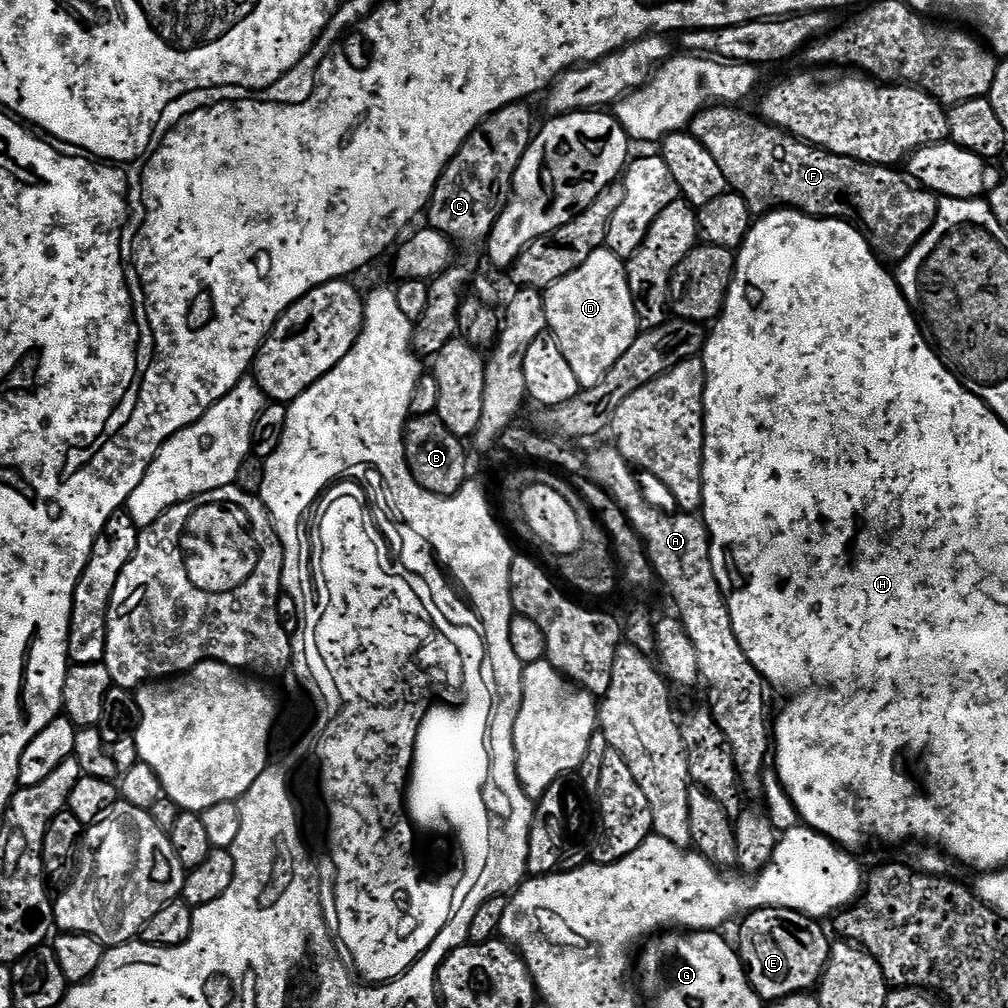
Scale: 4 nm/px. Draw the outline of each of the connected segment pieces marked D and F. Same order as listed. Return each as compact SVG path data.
M607 246L594 250L582 266L551 284L544 292L544 305L548 332L562 346L581 389L598 386L642 331L625 261Z
M736 106L705 107L693 116L690 131L694 138L698 138L698 142L702 142L702 146L706 146L706 150L710 150L710 154L714 154L714 162L722 166L722 174L729 189L741 196L754 214L795 210L807 216L847 220L864 233L872 251L884 262L899 262L908 257L910 250L918 246L920 239L935 222L938 207L936 193L917 186L903 171L882 164L864 164L861 160L826 152L814 144L805 144L781 128L773 128L755 115L747 116L740 110Z

